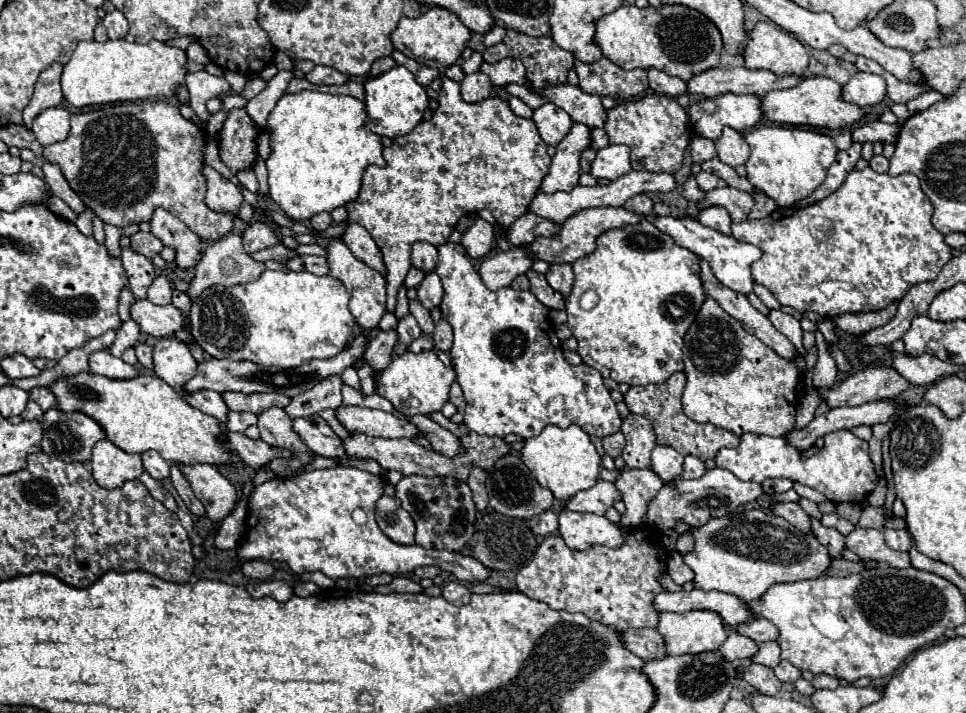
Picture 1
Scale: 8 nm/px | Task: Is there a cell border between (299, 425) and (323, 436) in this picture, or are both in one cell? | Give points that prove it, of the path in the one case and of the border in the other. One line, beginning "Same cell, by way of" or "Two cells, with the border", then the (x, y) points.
Same cell, by way of (314, 441)

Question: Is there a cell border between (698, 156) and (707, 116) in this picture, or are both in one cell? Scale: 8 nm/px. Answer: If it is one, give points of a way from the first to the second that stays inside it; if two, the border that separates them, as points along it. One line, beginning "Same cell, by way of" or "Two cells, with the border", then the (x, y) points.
Two cells, with the border (696, 134), (715, 141)

